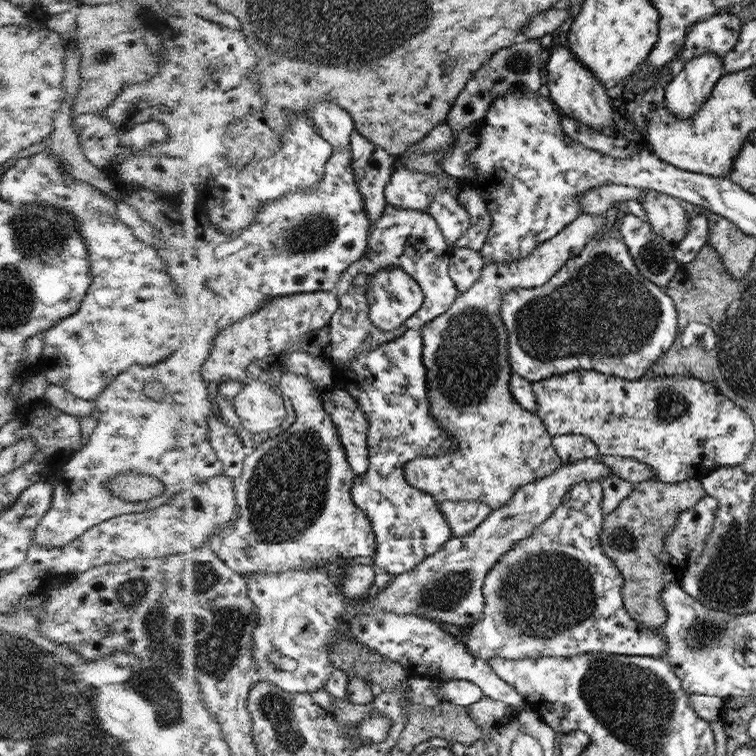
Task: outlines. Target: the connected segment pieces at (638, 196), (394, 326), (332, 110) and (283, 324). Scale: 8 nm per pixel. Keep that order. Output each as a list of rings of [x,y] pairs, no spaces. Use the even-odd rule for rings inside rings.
[[[603,184],[599,188],[579,196],[582,213],[592,213],[593,215],[605,214],[606,208],[612,204],[627,201],[637,207],[645,195],[643,189],[620,184]]]
[[[387,268],[373,276],[371,280],[371,317],[375,323],[384,330],[400,330],[401,326],[409,321],[426,302],[426,295],[420,283],[403,268]]]
[[[333,100],[317,102],[312,117],[323,138],[333,144],[335,152],[342,152],[347,146],[351,146],[356,121],[348,109],[342,108]]]
[[[336,291],[301,292],[292,296],[273,298],[258,312],[246,320],[229,326],[218,335],[211,356],[203,367],[203,376],[215,388],[232,382],[244,381],[244,384],[254,384],[249,376],[248,366],[255,360],[288,352],[292,346],[302,344],[309,332],[330,327],[332,319],[341,309],[341,300]]]

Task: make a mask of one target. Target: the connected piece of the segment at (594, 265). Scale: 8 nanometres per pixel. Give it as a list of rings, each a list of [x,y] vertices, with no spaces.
[[[597,238],[589,242],[578,256],[568,262],[566,267],[561,268],[554,276],[551,276],[550,282],[536,288],[516,288],[506,292],[501,298],[501,318],[509,336],[508,360],[510,361],[511,369],[515,374],[526,378],[532,384],[552,378],[552,376],[560,376],[566,374],[566,372],[574,372],[576,370],[600,372],[607,376],[616,376],[622,380],[632,382],[642,380],[644,376],[651,374],[652,366],[656,364],[656,360],[659,360],[664,355],[664,352],[672,348],[672,344],[675,343],[675,338],[679,334],[679,320],[676,319],[677,314],[674,308],[674,301],[672,301],[670,296],[666,295],[666,287],[660,287],[651,280],[644,278],[644,275],[636,268],[630,249],[622,240]]]

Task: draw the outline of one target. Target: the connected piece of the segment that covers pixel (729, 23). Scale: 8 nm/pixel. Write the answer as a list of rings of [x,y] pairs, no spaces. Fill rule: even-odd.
[[[725,12],[694,24],[688,30],[683,50],[675,60],[686,62],[703,54],[723,57],[737,43],[742,25],[736,15]]]

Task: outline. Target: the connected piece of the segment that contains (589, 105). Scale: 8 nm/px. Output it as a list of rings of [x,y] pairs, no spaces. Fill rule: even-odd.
[[[556,47],[545,62],[547,87],[550,96],[568,118],[589,126],[592,130],[601,131],[604,126],[613,123],[615,100],[608,89],[576,57],[571,48]]]

